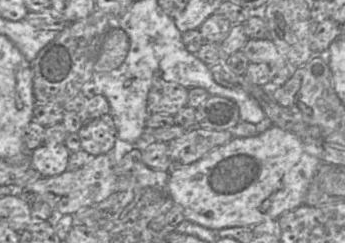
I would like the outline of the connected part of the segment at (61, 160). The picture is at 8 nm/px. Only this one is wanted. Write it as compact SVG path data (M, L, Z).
M64 143L47 146L40 145L29 153L31 164L40 176L50 177L59 175L67 170L71 152Z

